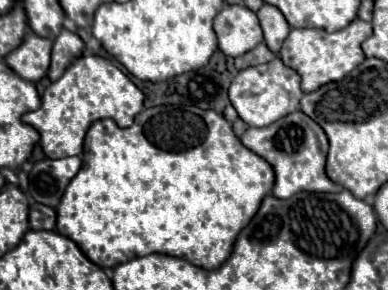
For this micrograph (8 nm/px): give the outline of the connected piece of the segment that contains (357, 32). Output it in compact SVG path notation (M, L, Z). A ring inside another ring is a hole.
M356 18L350 22L346 28L336 30L336 32L324 32L318 28L292 28L288 38L282 44L280 58L284 64L290 68L296 68L302 76L302 90L304 92L314 92L318 86L324 86L328 82L342 80L352 68L364 62L364 52L360 44L372 34L372 24Z

